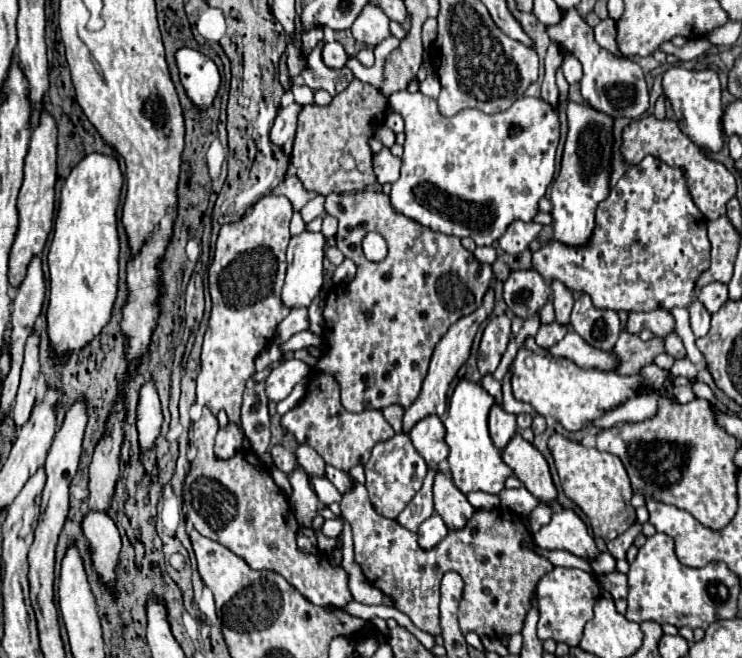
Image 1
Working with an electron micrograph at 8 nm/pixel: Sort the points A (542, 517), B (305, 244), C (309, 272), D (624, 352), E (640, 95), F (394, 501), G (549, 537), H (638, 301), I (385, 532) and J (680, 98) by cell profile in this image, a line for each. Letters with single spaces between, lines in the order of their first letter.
A
B C
D
E
F
G
H
I
J

